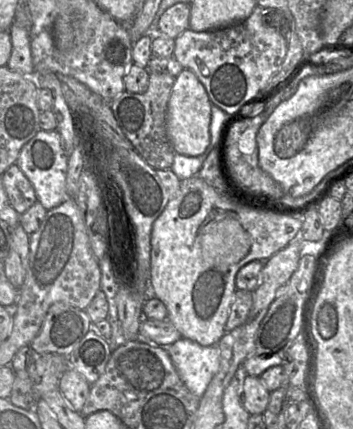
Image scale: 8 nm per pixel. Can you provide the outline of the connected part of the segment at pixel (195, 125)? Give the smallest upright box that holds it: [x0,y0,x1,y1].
[166,69,211,156]

